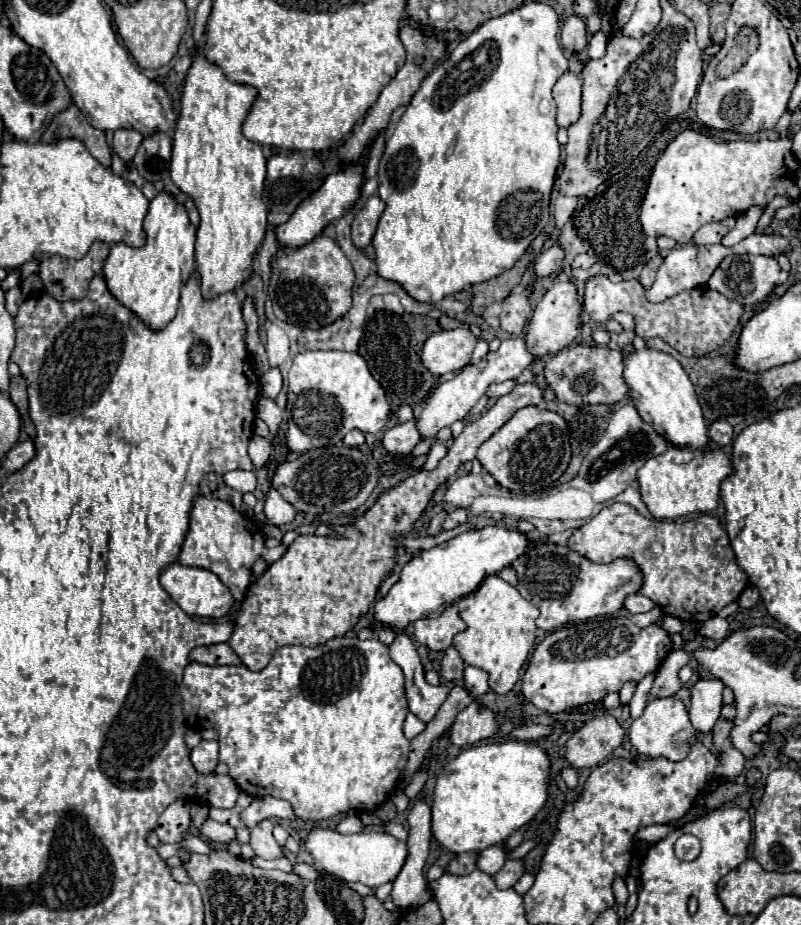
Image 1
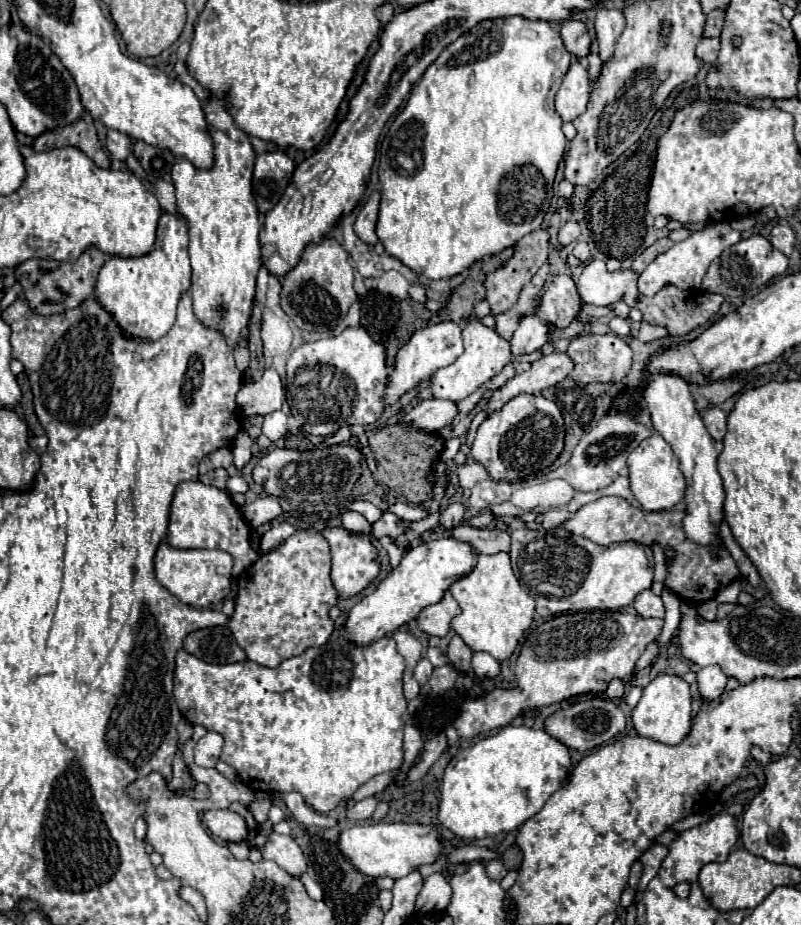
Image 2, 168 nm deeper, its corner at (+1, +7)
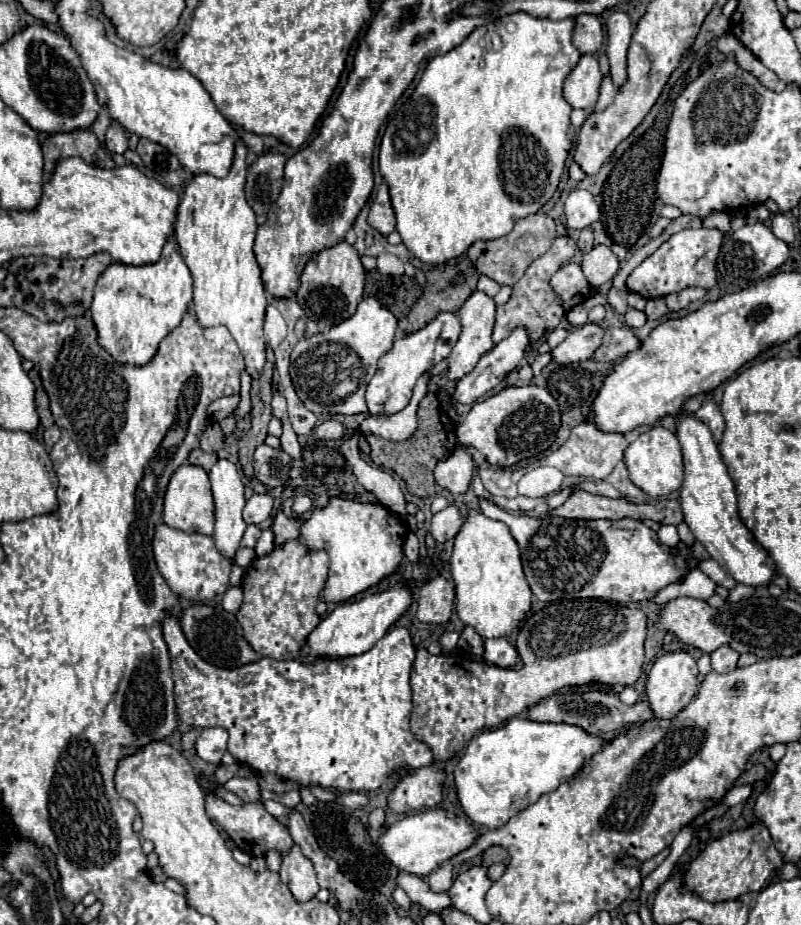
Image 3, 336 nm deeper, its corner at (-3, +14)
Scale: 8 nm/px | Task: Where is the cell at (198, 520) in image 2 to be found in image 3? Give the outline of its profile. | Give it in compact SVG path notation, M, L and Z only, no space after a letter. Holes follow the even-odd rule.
M182 464L174 472L174 476L168 484L166 496L164 496L162 520L168 526L182 530L182 532L198 532L198 534L214 536L214 498L212 498L208 474L200 466Z

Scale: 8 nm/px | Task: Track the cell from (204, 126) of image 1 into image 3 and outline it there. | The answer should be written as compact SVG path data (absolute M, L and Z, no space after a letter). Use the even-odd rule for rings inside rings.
M238 140L228 176L216 178L210 174L194 174L190 178L180 198L174 236L178 240L180 254L194 278L194 314L200 326L206 328L224 324L242 350L248 374L258 378L266 362L262 320L268 300L264 294L262 270L252 250L258 222L244 196L248 174L246 154L248 146Z

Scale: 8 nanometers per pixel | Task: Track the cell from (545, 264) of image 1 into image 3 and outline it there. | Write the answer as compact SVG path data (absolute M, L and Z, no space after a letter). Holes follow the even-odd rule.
M574 190L566 200L564 214L566 214L566 228L582 230L600 220L600 204L590 192Z

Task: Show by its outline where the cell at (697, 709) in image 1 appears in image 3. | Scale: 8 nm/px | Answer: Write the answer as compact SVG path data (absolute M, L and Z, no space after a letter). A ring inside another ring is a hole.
M722 646L716 652L712 652L710 656L712 656L712 670L718 672L718 674L728 674L730 670L736 668L736 662L738 662L740 654L734 652L728 646Z

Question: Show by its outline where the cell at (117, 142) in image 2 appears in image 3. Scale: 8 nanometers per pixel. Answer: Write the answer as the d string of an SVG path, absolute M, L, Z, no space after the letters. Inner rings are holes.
M110 126L106 132L106 148L112 154L124 154L128 150L128 138L126 132L118 126Z

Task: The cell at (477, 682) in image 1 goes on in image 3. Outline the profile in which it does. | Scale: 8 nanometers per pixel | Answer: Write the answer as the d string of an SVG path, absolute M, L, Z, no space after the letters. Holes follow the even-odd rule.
M492 638L484 640L484 660L488 664L500 666L500 668L510 668L516 664L516 648L506 640L506 638Z

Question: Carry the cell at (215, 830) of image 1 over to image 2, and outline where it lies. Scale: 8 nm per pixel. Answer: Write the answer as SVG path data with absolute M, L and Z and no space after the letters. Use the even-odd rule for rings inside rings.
M214 809L206 811L202 815L202 823L210 829L212 835L224 839L224 841L248 841L248 825L230 809Z

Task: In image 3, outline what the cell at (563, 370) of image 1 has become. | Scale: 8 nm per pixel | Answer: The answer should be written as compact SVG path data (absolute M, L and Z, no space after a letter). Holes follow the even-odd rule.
M620 326L620 328L608 328L602 344L598 346L598 350L594 352L594 360L596 362L622 362L622 358L626 358L626 354L634 352L640 346L640 340L632 334L630 328Z

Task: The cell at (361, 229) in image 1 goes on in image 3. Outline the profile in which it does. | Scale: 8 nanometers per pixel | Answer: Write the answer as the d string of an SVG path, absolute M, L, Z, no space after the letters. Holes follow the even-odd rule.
M380 184L372 204L370 204L370 212L368 212L368 224L374 226L374 230L378 230L380 234L388 236L390 232L394 232L394 210L390 204L390 196L388 196L388 186Z

